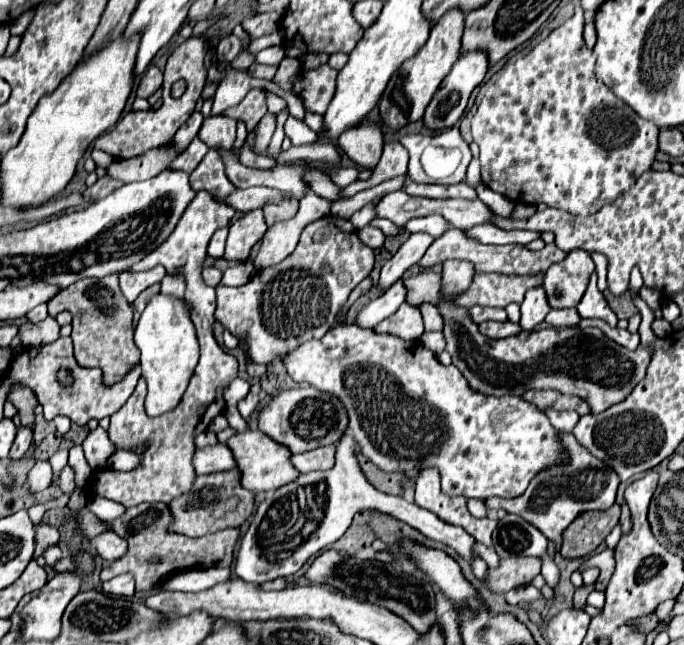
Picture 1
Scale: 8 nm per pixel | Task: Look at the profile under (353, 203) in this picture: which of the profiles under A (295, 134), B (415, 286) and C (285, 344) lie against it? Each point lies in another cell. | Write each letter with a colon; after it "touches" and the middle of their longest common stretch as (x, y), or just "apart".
A: apart
B: apart
C: touches (339, 217)

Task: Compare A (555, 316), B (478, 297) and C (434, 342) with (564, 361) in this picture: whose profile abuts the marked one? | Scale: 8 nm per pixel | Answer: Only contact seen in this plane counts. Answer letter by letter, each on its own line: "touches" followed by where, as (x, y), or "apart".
A: touches (563, 327)
B: touches (462, 293)
C: touches (444, 339)

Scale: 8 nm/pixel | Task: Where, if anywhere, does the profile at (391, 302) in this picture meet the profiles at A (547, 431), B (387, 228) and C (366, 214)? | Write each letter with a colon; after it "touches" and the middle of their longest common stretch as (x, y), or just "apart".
A: touches (361, 327)
B: apart
C: apart

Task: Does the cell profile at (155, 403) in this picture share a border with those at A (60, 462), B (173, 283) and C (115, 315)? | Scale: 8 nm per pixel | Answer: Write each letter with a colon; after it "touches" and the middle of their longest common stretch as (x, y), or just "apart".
A: apart
B: touches (171, 294)
C: touches (136, 345)

